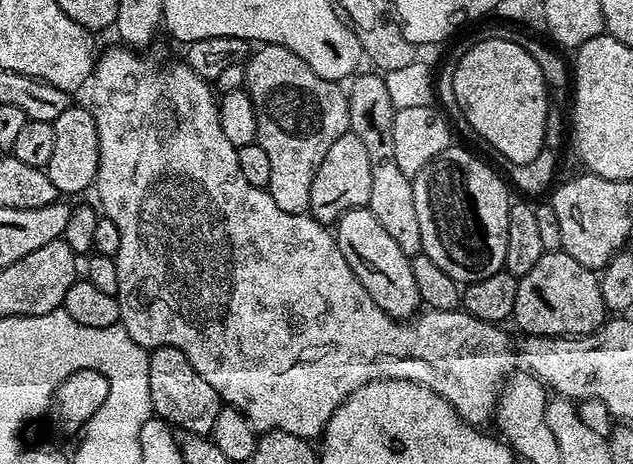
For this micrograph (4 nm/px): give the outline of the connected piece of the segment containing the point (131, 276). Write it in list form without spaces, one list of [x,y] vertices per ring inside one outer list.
[[[129,46],[117,47],[110,48],[103,56],[101,53],[97,57],[92,83],[89,85],[88,92],[94,95],[92,111],[96,118],[96,134],[100,134],[100,162],[98,163],[98,178],[96,181],[96,193],[98,192],[98,200],[102,203],[100,212],[105,219],[116,222],[116,230],[120,230],[120,250],[117,256],[114,257],[114,261],[116,262],[116,278],[120,278],[117,294],[118,305],[120,306],[120,323],[124,330],[128,330],[128,338],[132,338],[132,342],[136,342],[141,348],[147,350],[155,348],[175,348],[180,350],[180,354],[184,354],[184,358],[188,358],[188,362],[192,362],[196,374],[200,374],[200,378],[204,378],[204,382],[208,382],[208,386],[212,386],[212,390],[216,390],[216,394],[222,399],[223,405],[244,413],[248,418],[248,422],[254,427],[255,433],[258,434],[263,432],[287,432],[288,434],[296,434],[302,440],[313,441],[315,438],[321,437],[327,422],[332,418],[332,414],[336,409],[352,393],[360,390],[360,386],[364,386],[373,380],[411,380],[417,384],[423,384],[428,390],[440,394],[440,398],[447,400],[464,417],[468,424],[475,426],[485,425],[485,420],[489,421],[494,415],[494,409],[498,407],[498,395],[502,393],[503,384],[506,383],[508,377],[516,368],[516,365],[514,365],[514,360],[516,364],[516,348],[512,340],[510,344],[509,338],[501,332],[503,329],[497,324],[489,324],[483,320],[478,320],[461,310],[453,312],[422,310],[411,320],[397,320],[388,314],[384,314],[384,310],[380,310],[380,306],[376,306],[376,302],[372,302],[372,297],[368,295],[368,290],[364,290],[364,286],[360,286],[360,278],[356,278],[356,274],[352,274],[352,266],[348,266],[348,262],[344,262],[344,254],[340,254],[340,246],[338,245],[335,233],[327,225],[321,224],[320,221],[315,220],[309,214],[288,214],[284,210],[280,210],[280,206],[276,206],[276,202],[272,202],[267,189],[252,186],[252,182],[245,180],[244,173],[240,171],[238,149],[232,146],[232,142],[228,142],[228,137],[224,134],[222,127],[220,127],[220,114],[218,113],[218,100],[216,99],[215,89],[207,81],[201,80],[185,62],[170,64],[167,68],[157,68],[152,61],[145,60],[142,57],[145,55],[139,54],[135,49]]]

